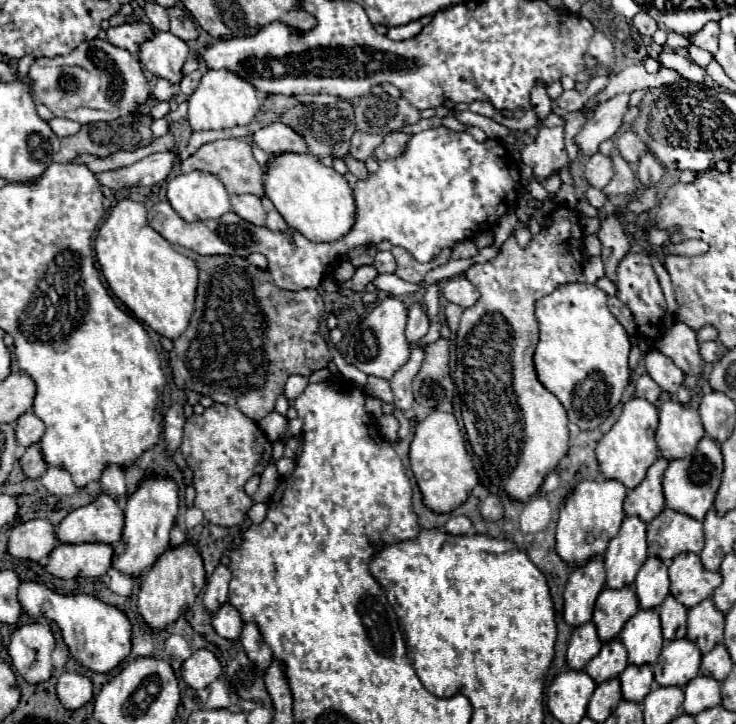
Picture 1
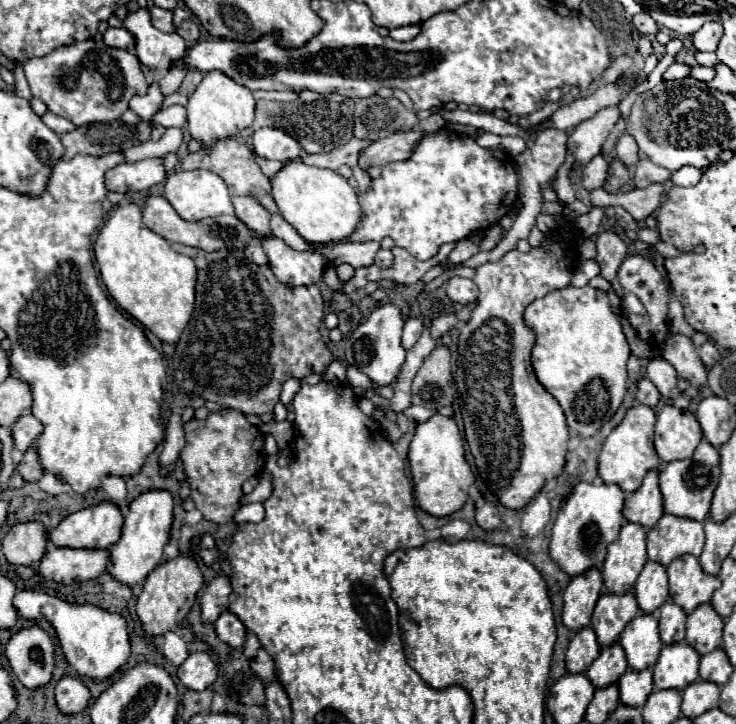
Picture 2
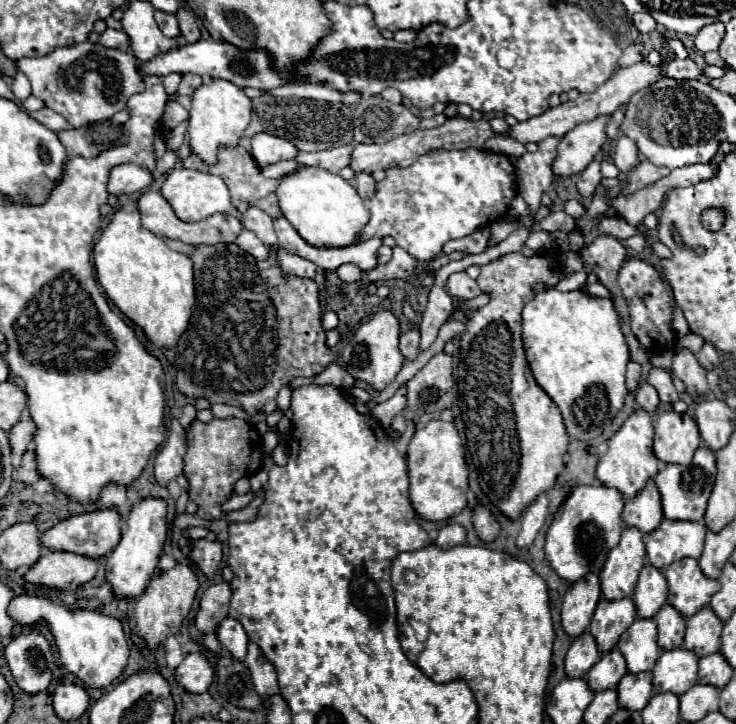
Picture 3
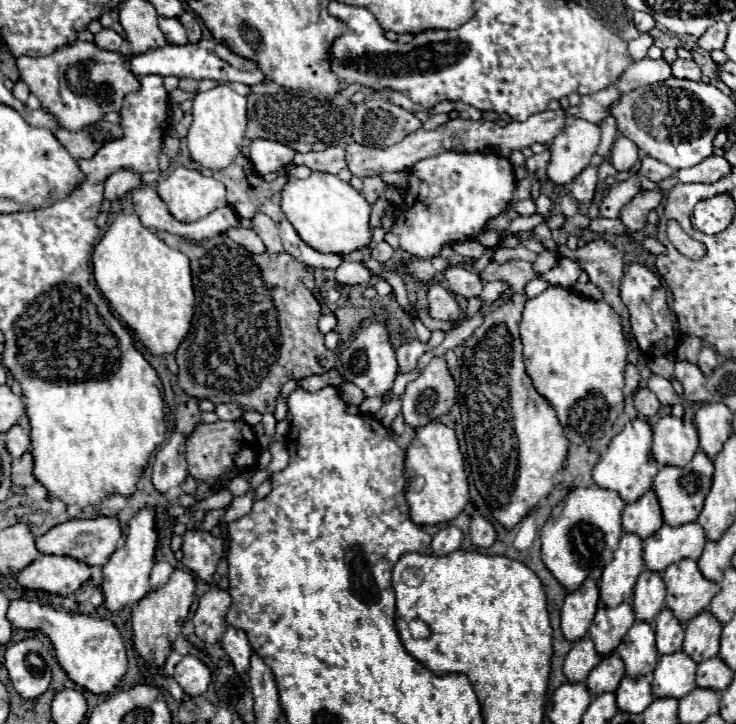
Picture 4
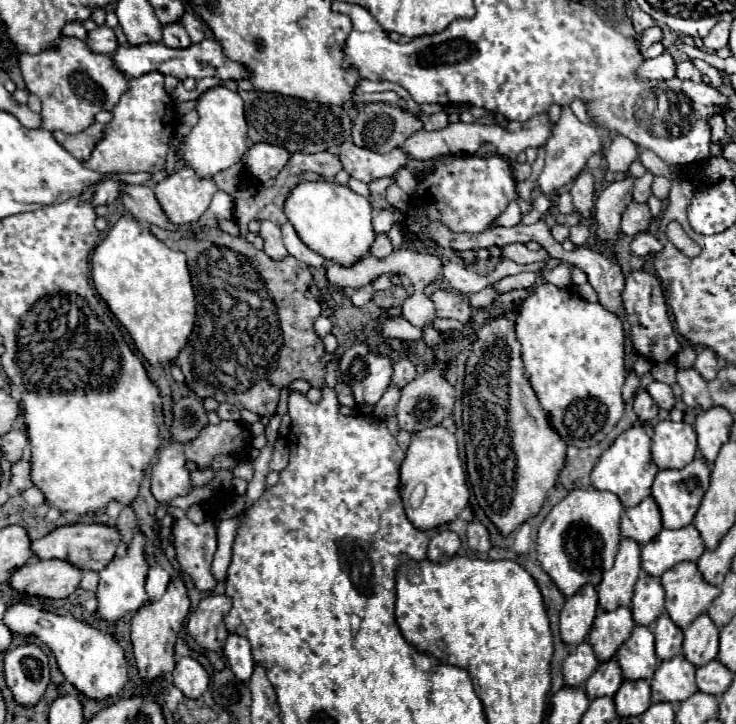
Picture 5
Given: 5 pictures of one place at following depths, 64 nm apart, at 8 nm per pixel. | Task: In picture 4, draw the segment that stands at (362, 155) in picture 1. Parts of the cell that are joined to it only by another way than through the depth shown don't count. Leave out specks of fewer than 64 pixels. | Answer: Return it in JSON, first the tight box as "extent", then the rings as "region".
{"extent":[292,146,344,174],"region":[[[334,146],[326,148],[322,152],[308,152],[308,154],[296,154],[292,164],[296,166],[308,166],[312,170],[328,172],[328,174],[338,174],[344,168],[344,148]]]}

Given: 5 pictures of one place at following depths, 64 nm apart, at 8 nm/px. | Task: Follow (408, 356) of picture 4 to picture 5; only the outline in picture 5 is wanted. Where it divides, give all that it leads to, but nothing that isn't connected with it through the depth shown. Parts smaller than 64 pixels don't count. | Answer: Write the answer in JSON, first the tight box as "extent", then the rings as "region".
{"extent":[392,356,416,388],"region":[[[402,356],[402,358],[404,360],[398,360],[398,364],[394,364],[392,386],[396,386],[396,388],[404,388],[406,384],[410,384],[416,378],[414,360],[408,360],[408,356]]]}

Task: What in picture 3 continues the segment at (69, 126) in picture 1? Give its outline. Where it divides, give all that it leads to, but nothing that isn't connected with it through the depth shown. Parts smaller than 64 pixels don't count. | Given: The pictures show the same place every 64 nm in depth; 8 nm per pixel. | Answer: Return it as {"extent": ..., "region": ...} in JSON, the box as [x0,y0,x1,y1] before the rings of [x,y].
{"extent":[32,108,68,132],"region":[[[42,108],[38,112],[32,112],[32,118],[36,122],[44,124],[46,128],[50,128],[52,132],[60,132],[60,130],[66,130],[68,128],[68,122],[60,114],[56,114],[54,110],[50,110],[50,108]]]}

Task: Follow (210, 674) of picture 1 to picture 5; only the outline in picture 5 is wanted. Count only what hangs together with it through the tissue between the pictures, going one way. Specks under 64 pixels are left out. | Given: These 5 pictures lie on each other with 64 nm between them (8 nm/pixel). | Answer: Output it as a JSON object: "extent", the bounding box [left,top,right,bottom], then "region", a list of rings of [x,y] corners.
{"extent":[172,658,208,698],"region":[[[182,658],[172,672],[174,686],[182,690],[186,698],[200,698],[208,688],[208,672],[194,658]]]}

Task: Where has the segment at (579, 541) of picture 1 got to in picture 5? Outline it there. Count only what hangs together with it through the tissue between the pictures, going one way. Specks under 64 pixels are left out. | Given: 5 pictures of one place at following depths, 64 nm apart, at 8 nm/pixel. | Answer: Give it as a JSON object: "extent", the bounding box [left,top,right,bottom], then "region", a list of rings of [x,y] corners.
{"extent":[538,488,622,596],"region":[[[596,488],[572,490],[560,504],[556,504],[542,526],[538,528],[538,560],[542,570],[552,578],[564,596],[574,596],[584,584],[598,586],[602,574],[612,568],[620,534],[622,502],[612,492]]]}

